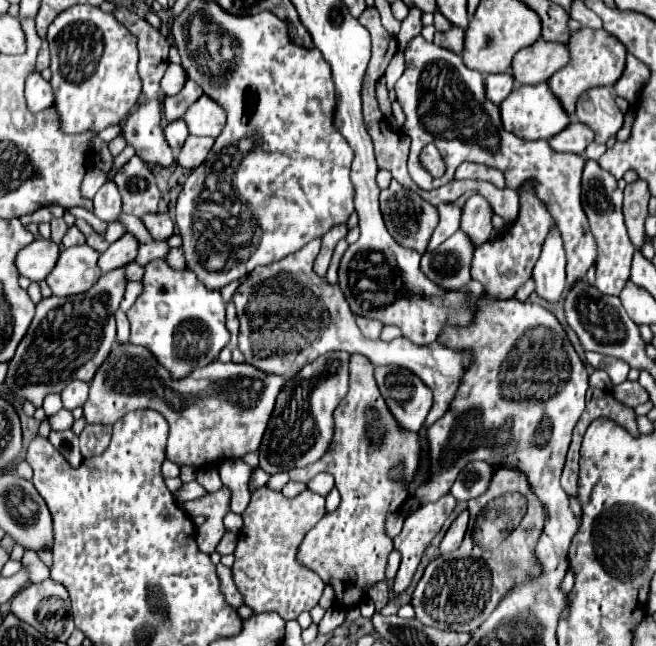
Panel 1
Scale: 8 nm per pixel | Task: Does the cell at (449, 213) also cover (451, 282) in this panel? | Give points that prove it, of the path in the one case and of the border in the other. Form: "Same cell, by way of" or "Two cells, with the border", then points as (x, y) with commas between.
Two cells, with the border (427, 251), (438, 248), (442, 242), (445, 242), (450, 236), (453, 236), (461, 229)

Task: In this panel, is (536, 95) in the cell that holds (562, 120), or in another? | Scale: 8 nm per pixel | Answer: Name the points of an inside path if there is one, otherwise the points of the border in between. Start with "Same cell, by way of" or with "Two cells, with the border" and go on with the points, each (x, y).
Same cell, by way of (547, 113)

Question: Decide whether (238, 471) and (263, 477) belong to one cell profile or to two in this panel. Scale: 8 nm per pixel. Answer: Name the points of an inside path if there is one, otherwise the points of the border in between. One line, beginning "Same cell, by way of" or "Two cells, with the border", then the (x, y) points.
Two cells, with the border (251, 493), (249, 488), (249, 482), (253, 469)

